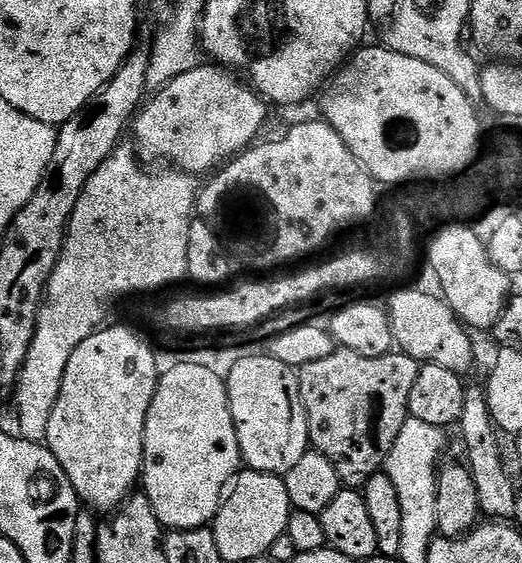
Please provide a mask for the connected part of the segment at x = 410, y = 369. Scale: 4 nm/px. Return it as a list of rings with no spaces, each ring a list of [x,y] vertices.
[[[344,348],[334,349],[331,356],[315,360],[315,364],[300,367],[312,449],[335,464],[335,472],[339,472],[346,487],[364,487],[367,479],[384,467],[399,428],[409,417],[411,388],[418,369],[414,358],[400,352],[372,358]]]

